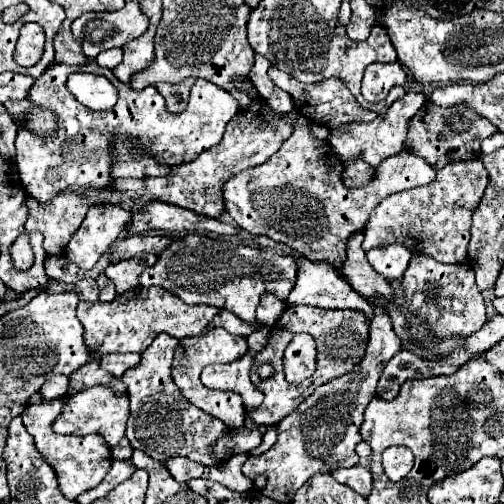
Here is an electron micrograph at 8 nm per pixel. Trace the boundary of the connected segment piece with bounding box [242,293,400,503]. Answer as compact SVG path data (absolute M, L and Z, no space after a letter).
M372 295L370 305L374 309L374 317L370 321L370 341L364 359L354 367L354 371L332 379L320 385L308 399L304 399L294 413L284 417L278 423L278 441L272 449L262 455L248 455L242 473L246 477L256 477L264 473L268 477L262 493L274 501L290 503L294 493L316 473L330 473L338 467L352 467L358 463L358 455L354 451L356 443L362 441L360 425L364 421L364 409L372 397L376 397L376 385L384 365L400 351L400 339L392 329L392 319L384 305L386 297Z

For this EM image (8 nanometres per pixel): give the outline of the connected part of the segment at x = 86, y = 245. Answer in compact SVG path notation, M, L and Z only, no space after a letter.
M90 205L86 219L66 247L68 261L76 263L80 269L92 269L130 217L132 213L118 205Z

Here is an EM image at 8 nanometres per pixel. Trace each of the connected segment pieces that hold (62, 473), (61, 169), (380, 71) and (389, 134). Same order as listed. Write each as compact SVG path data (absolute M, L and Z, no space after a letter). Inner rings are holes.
M54 399L54 401L42 403L42 405L30 407L22 415L22 421L24 421L28 433L34 437L36 449L56 469L60 491L68 499L76 499L80 493L84 493L86 489L96 487L104 479L104 475L110 469L112 455L110 455L110 449L106 447L106 443L104 443L104 439L100 435L84 435L84 437L78 437L78 435L60 435L60 433L54 433L50 425L60 415L62 407L64 407L64 401L62 399Z
M52 63L40 77L34 79L34 85L28 91L28 101L32 105L40 105L42 109L52 109L56 113L56 133L52 137L40 137L26 129L26 125L18 125L16 137L16 167L22 183L38 201L52 199L58 191L78 191L84 193L88 187L108 187L110 185L110 163L112 153L108 151L108 133L122 133L140 139L142 143L150 143L150 151L158 157L160 163L180 165L194 161L204 149L218 145L228 121L240 111L240 105L234 97L212 85L204 79L198 79L190 93L190 103L186 111L178 115L170 115L166 109L164 97L154 85L144 87L142 91L132 89L130 85L120 85L110 69L104 69L96 63L88 63L84 67L68 67L60 63ZM76 71L88 71L108 77L118 89L120 97L114 109L104 113L92 111L66 89L66 77Z
M372 63L364 71L362 97L370 103L382 101L394 85L404 85L408 79L406 69L396 63Z
M406 93L406 97L400 97L392 103L392 107L384 117L376 117L372 123L348 123L348 125L342 125L340 129L332 129L328 143L342 162L362 155L362 159L368 161L368 165L376 167L386 157L404 151L408 121L410 117L416 115L416 111L420 109L420 105L424 105L424 101L426 101L426 95L422 93Z

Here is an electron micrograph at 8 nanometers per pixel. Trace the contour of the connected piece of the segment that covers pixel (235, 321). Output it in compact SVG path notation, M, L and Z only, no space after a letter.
M222 311L220 315L214 317L212 327L220 327L220 325L222 325L226 331L230 331L230 333L234 333L234 335L242 335L242 337L246 337L246 335L254 333L256 329L260 329L260 325L246 325L246 323L240 321L234 313L228 313L228 311Z

